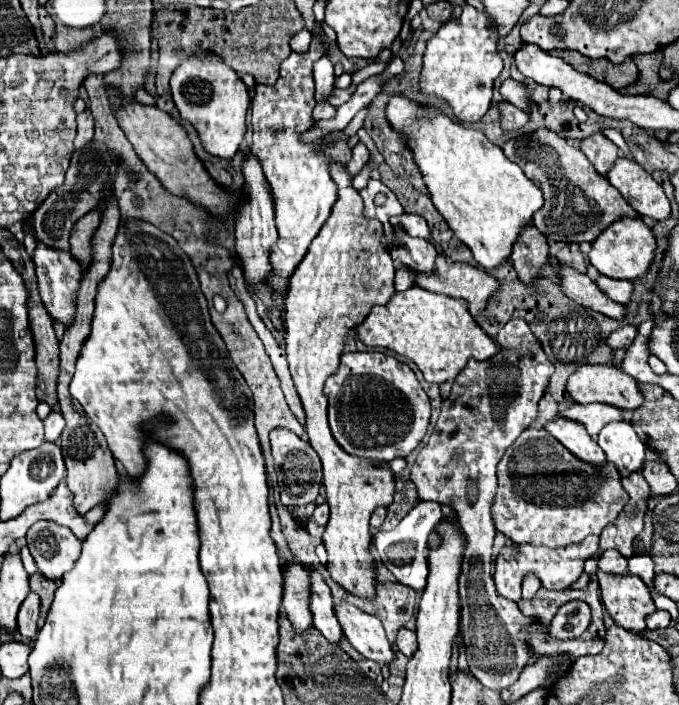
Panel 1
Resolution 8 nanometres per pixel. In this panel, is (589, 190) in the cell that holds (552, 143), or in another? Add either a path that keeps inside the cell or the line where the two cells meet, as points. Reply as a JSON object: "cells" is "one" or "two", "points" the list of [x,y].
{"cells":"one","points":[[566,154]]}

